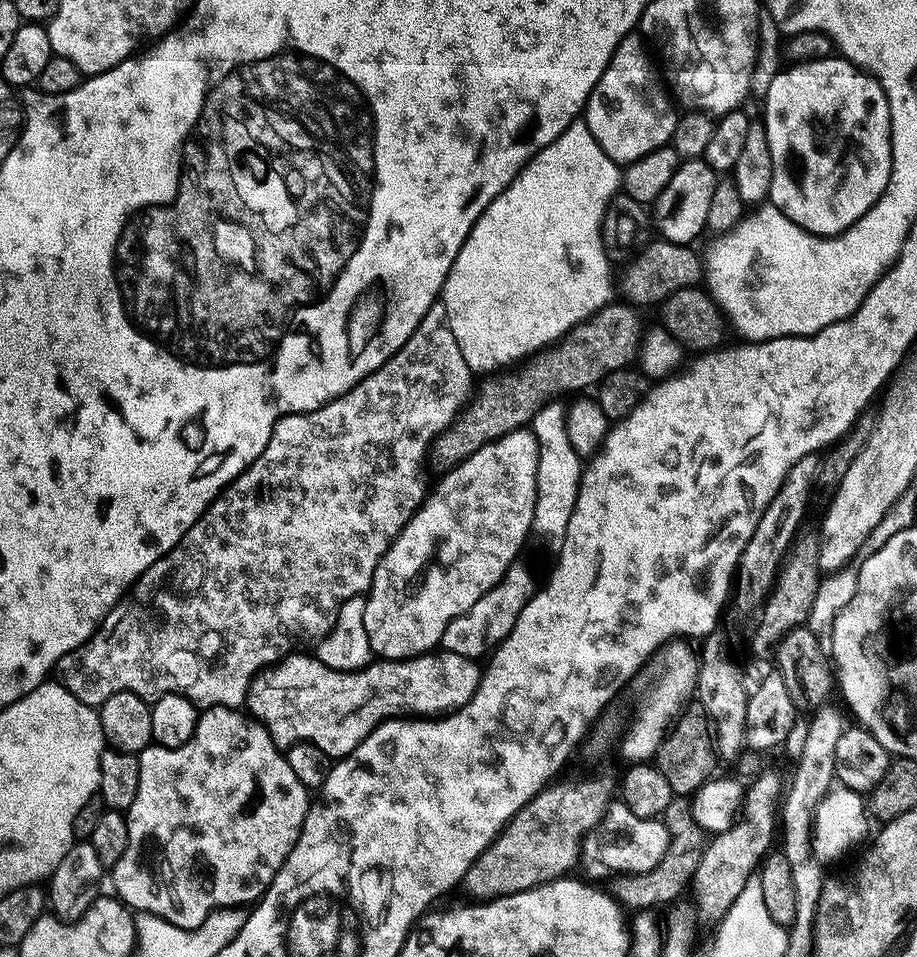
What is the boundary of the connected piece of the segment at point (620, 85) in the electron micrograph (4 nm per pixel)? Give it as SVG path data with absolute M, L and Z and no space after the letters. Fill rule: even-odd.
M633 34L622 38L602 78L598 78L594 90L588 95L588 104L582 113L583 120L590 126L590 134L598 138L598 146L602 146L610 159L621 166L632 164L667 145L678 119L673 97L666 91L657 69L656 72L652 69L653 57L650 52L648 57L647 51L643 36Z

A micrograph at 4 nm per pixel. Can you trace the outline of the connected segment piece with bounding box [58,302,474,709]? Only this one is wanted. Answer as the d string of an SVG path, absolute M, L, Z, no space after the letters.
M437 302L430 306L428 313L422 318L422 322L418 326L418 330L414 330L414 334L410 334L410 338L406 338L406 342L400 349L393 354L390 359L384 363L378 370L374 370L366 378L362 378L362 382L358 382L346 394L342 394L338 398L334 398L330 403L324 404L318 410L313 412L293 412L291 416L284 416L276 423L274 430L270 434L270 442L266 442L266 450L262 450L262 454L258 454L258 458L246 469L237 480L230 482L224 491L212 501L212 504L198 518L198 522L194 522L194 526L190 526L190 530L186 530L184 537L178 542L178 546L174 546L174 550L170 550L162 558L158 558L158 562L154 562L154 566L150 566L139 576L136 583L128 589L128 595L115 604L106 614L106 618L96 629L96 633L87 640L82 646L78 646L70 654L66 654L60 659L58 665L59 683L70 690L70 694L74 694L74 698L78 698L83 704L99 706L106 702L112 694L117 694L118 691L132 691L136 695L145 698L155 698L164 696L167 692L173 692L179 696L185 696L187 700L199 706L201 709L206 708L235 708L239 709L241 705L247 701L248 694L251 690L252 682L255 678L267 668L275 665L278 661L284 659L285 656L291 656L297 651L299 644L311 644L316 646L321 640L330 634L335 626L336 619L339 616L340 607L348 600L355 596L364 596L368 589L372 586L372 579L375 576L375 571L378 570L378 564L382 562L382 558L386 554L389 546L396 541L398 534L406 526L406 522L410 522L410 518L415 512L422 507L425 500L430 495L430 486L428 488L428 476L424 473L424 459L430 456L430 449L433 447L433 441L437 436L441 436L443 432L452 427L452 422L461 415L462 409L469 403L472 392L472 380L474 373L470 370L470 366L466 366L466 358L462 358L462 350L458 350L458 341L454 339L454 334L450 331L448 319L446 318L446 306L443 302Z

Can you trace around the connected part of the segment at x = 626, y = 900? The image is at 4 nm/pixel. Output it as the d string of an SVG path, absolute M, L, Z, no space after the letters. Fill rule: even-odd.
M675 798L666 807L664 814L662 815L662 821L668 827L670 842L669 849L667 850L665 857L658 862L658 866L648 873L634 873L632 875L616 874L611 878L612 885L610 885L610 891L614 899L628 910L656 910L659 904L663 906L671 905L673 902L681 899L685 895L684 891L689 891L690 885L693 883L696 871L698 870L698 862L702 858L704 853L704 845L706 843L706 833L697 827L692 818L692 811L687 799Z

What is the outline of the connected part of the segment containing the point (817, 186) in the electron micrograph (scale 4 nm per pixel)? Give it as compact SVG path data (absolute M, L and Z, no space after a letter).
M843 58L793 63L768 84L762 123L770 142L772 181L768 200L802 230L815 236L839 236L841 232L886 190L892 173L892 131L886 94L874 76Z

